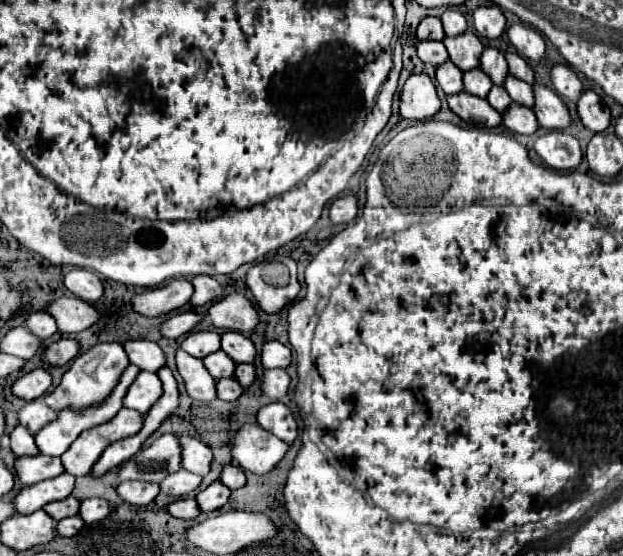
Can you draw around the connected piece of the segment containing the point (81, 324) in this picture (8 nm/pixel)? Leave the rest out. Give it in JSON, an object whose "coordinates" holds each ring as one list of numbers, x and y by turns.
{"coordinates":[[63,296,47,304,47,314,55,316,57,328,63,334,73,334,73,332,83,332,89,326,93,326,99,318,99,312,89,304,83,302,75,296]]}

